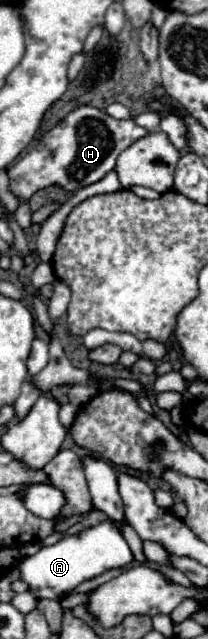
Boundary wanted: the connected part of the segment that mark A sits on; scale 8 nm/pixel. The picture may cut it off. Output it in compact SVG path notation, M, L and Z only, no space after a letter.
M110 521L100 523L96 527L88 527L82 533L74 537L66 537L58 541L56 545L42 547L36 555L20 559L18 569L22 573L22 581L30 585L30 591L38 599L54 599L62 601L66 595L70 595L82 581L88 581L92 577L102 575L104 571L124 567L134 559L128 543L120 535L118 527Z

